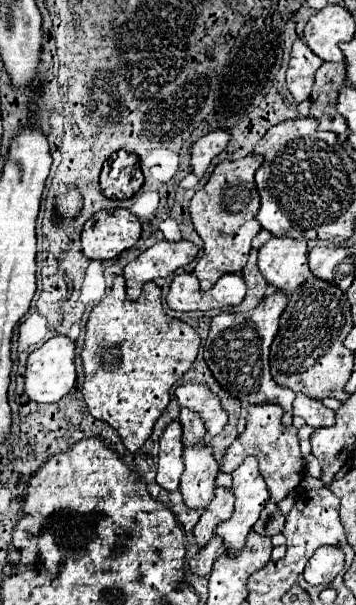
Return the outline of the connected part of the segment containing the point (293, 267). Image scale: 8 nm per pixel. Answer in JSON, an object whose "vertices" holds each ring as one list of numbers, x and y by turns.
{"vertices":[[272,237,258,251,258,267,268,283,288,293,304,283,308,269,308,241,292,237]]}

